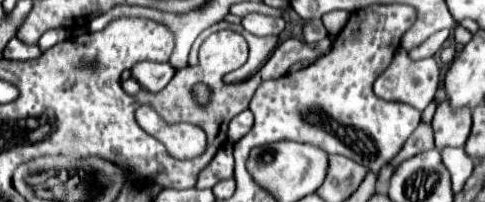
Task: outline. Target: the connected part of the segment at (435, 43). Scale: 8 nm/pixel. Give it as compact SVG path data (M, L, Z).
M439 30L439 32L433 34L429 40L425 40L421 46L413 48L413 50L409 52L409 56L411 56L413 60L431 58L431 56L435 56L435 54L443 48L443 44L447 42L447 38L449 38L449 30Z

